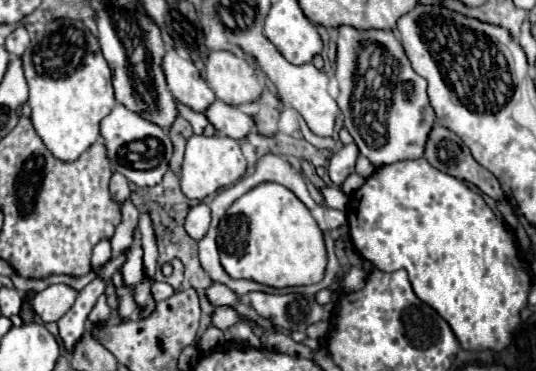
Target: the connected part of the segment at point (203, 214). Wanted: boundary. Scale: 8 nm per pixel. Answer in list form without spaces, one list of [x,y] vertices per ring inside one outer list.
[[[199,202],[195,206],[191,206],[187,218],[185,218],[185,230],[191,238],[201,240],[207,234],[209,228],[209,220],[211,220],[211,212],[207,208],[207,204]]]

